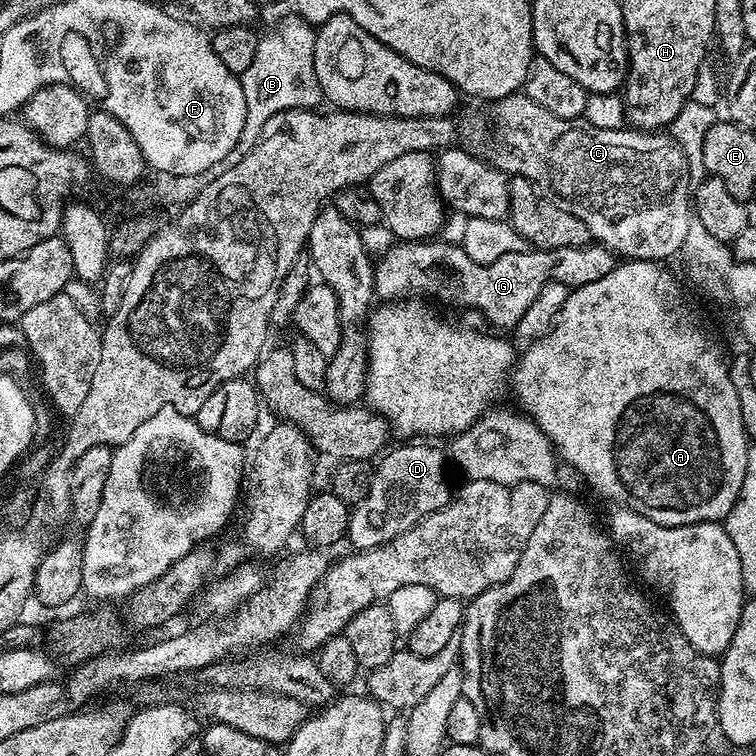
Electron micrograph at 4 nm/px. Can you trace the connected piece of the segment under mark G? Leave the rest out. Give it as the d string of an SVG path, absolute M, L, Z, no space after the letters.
M429 238L419 242L393 243L375 261L374 282L376 296L381 301L433 296L444 304L481 312L496 327L493 329L512 330L520 320L521 311L534 306L538 294L542 294L542 286L551 280L562 282L569 290L590 286L590 282L606 278L617 263L615 252L599 242L589 242L582 246L532 248L526 252L502 254L502 258L489 264L476 264L461 245L450 244L443 238Z

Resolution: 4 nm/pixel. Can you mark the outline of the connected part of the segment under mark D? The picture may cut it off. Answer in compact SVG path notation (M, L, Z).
M424 442L428 444L404 444L401 448L395 448L395 446L389 447L387 451L379 457L378 463L375 465L374 471L372 473L372 481L370 482L370 494L366 494L366 498L362 498L362 502L358 502L348 514L348 526L346 529L346 540L347 543L352 543L351 546L356 550L363 550L365 548L377 548L382 546L386 542L390 542L394 538L398 538L398 534L402 534L406 530L410 530L420 521L422 518L426 518L430 514L434 514L434 510L438 510L442 506L446 506L450 499L450 488L448 492L448 472L444 469L444 460L446 464L446 452L440 448L435 448L435 443Z

